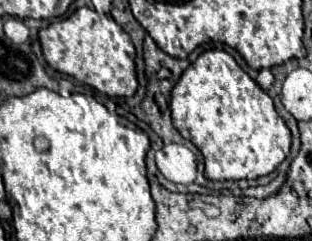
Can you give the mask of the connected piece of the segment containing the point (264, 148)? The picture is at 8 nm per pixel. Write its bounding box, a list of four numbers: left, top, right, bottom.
[171,49,291,181]

